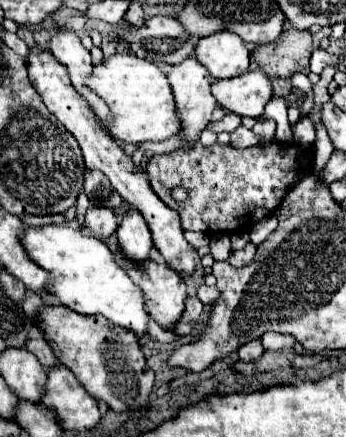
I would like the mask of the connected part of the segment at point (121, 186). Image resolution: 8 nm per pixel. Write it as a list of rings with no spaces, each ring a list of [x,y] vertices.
[[[34,44],[30,48],[30,56],[26,58],[26,66],[28,66],[28,76],[32,86],[36,88],[36,92],[40,94],[42,102],[46,104],[46,108],[58,118],[60,124],[64,124],[64,128],[78,140],[80,148],[82,148],[82,156],[86,162],[88,170],[100,170],[102,174],[108,176],[108,180],[112,182],[112,186],[116,188],[116,192],[138,212],[142,212],[142,216],[146,216],[146,224],[152,232],[152,240],[154,246],[160,250],[160,254],[164,256],[164,260],[176,270],[176,272],[194,272],[194,248],[188,246],[188,242],[184,240],[184,230],[180,228],[180,218],[176,216],[176,212],[172,212],[172,208],[168,208],[150,188],[150,182],[146,178],[146,174],[132,162],[132,156],[128,156],[120,144],[116,144],[112,138],[108,138],[108,134],[104,132],[104,128],[100,128],[100,124],[94,118],[94,112],[90,110],[88,102],[74,90],[74,86],[70,84],[70,78],[66,74],[66,68],[52,56],[52,52],[40,44]]]

